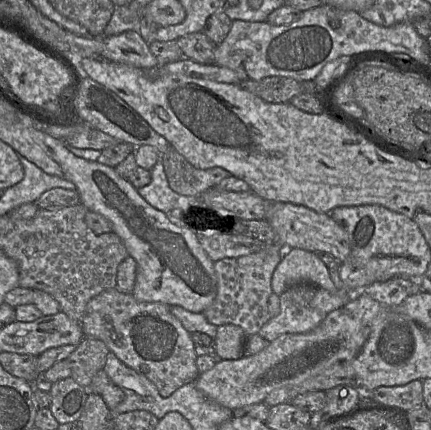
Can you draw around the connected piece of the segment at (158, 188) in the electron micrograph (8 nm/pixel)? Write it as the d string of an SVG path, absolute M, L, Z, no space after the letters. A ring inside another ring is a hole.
M159 153L157 162L151 170L151 182L146 186L137 189L137 191L152 207L164 212L165 214L169 213L175 206L180 205L184 198L193 198L193 197L182 197L181 195L177 194L170 188L167 177L164 172L163 154L161 153Z

